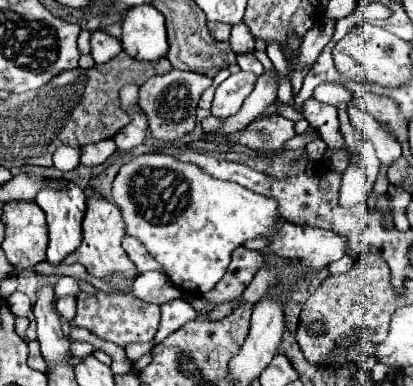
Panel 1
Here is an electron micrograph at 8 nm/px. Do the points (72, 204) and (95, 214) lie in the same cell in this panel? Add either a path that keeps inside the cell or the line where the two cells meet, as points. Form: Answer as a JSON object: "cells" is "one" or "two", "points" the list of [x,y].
{"cells":"two","points":[[62,263],[68,255],[73,254],[77,250],[82,242],[82,221],[86,214],[84,190]]}

